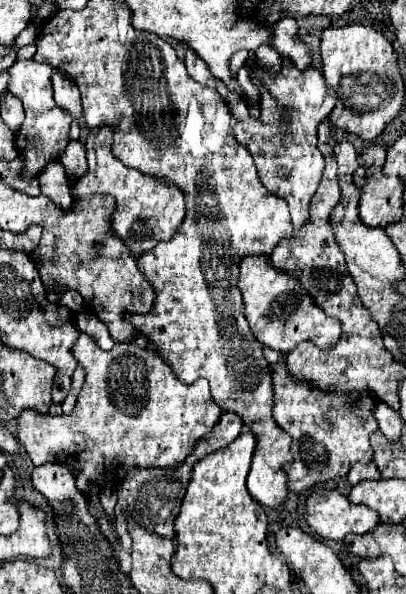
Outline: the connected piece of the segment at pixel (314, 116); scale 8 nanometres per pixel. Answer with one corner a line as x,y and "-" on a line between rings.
282,58
280,72
270,72
270,70
258,66
256,60
246,66
250,70
252,84
256,88
264,86
272,96
276,96
286,120
280,120
274,124
264,124
260,118
250,116
248,120
238,120
232,128
232,132
234,132
234,138
238,140
238,144
246,146
248,152
252,154
262,184
270,192
276,192
280,196
284,194
282,198
288,200
288,204
292,204
292,210
294,212
298,210
294,216
294,226
300,230
310,216
308,214
310,200
320,184
322,170
324,170
324,158
316,146
316,140
318,140
316,128
332,112
336,98
330,96
322,74
314,66
300,70
296,64
290,64
290,60
286,60
286,58

